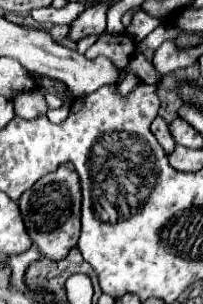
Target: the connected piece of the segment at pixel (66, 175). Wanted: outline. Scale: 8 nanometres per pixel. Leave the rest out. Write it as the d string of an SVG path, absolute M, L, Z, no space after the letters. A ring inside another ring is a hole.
M62 164L56 172L42 176L30 190L20 196L18 206L24 218L26 232L44 258L60 260L70 252L72 246L76 246L80 236L80 202L80 180L70 164Z

